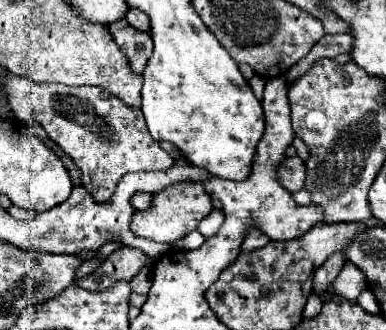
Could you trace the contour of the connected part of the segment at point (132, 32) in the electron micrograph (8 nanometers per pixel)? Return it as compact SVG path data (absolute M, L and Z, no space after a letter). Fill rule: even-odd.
M125 18L115 24L109 24L107 28L109 28L113 40L119 44L119 48L125 52L131 70L135 74L143 74L147 60L153 54L153 40L151 40L149 32L139 32L137 28L127 24Z

